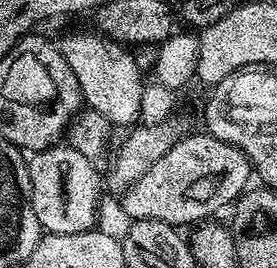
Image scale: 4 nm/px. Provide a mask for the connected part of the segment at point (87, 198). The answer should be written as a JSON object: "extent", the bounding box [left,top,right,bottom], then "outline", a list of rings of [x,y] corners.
{"extent":[27,146,102,234],"outline":[[[67,146],[43,148],[27,157],[30,174],[30,198],[34,206],[34,214],[38,214],[41,229],[48,234],[78,234],[90,232],[97,227],[96,211],[100,208],[100,192],[102,193],[102,176],[96,173],[97,165],[93,161],[82,158],[78,150]]]}

